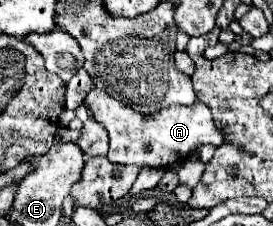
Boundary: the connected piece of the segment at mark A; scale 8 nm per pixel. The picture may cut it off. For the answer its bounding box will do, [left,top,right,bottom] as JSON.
[86,89,222,167]

